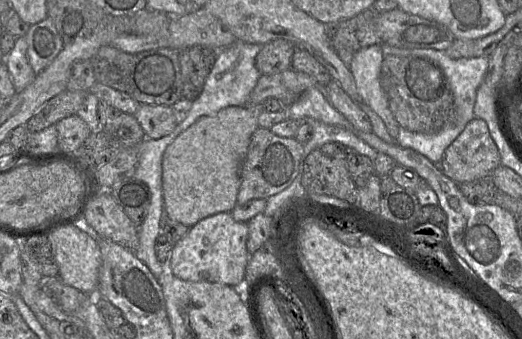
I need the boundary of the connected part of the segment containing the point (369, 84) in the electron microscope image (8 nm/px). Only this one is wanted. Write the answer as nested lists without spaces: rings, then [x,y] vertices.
[[[379,44],[362,48],[354,53],[349,70],[363,102],[383,120],[390,135],[397,139],[399,124],[390,110],[387,94],[379,80],[383,58]]]

